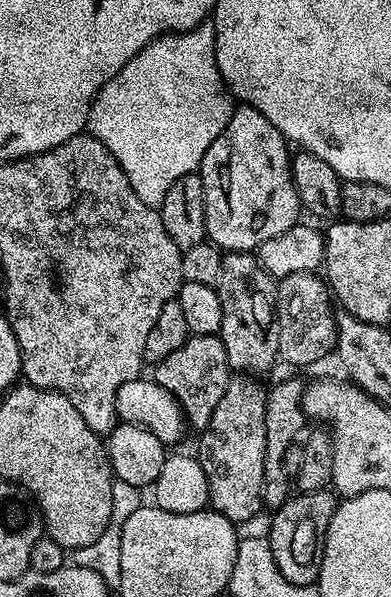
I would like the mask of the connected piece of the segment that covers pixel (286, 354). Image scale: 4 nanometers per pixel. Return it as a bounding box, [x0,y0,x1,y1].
[276,272,338,365]

